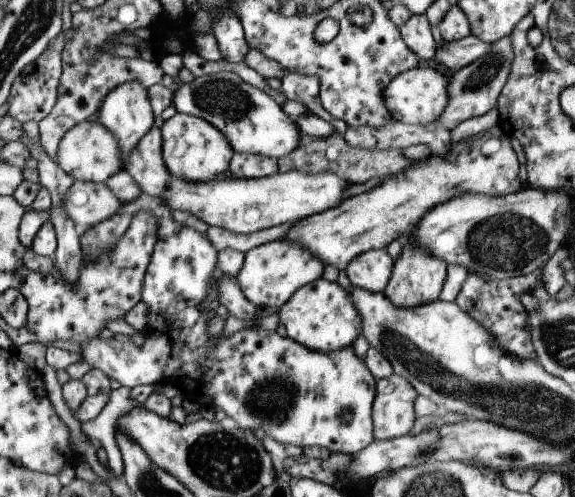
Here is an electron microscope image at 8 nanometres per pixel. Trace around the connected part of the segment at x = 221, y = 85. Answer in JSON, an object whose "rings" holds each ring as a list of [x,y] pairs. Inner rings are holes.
{"rings":[[[231,71],[195,77],[191,84],[180,83],[173,92],[173,105],[177,113],[202,118],[215,126],[234,152],[262,153],[278,159],[291,154],[301,142],[301,133],[293,118],[271,96]]]}

